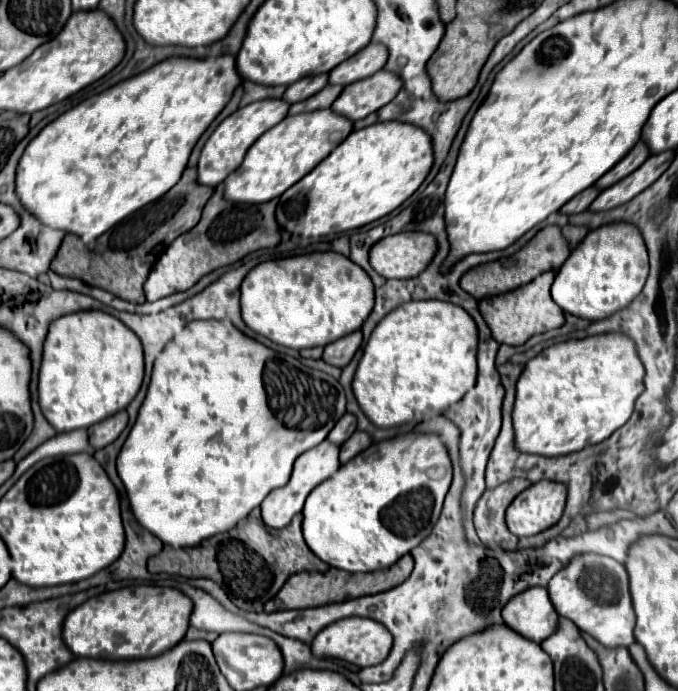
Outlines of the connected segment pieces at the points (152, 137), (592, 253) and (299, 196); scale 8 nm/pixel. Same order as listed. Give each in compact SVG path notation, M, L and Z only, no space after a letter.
M226 54L220 58L166 58L158 64L154 64L152 68L140 72L138 76L132 76L124 82L118 82L116 86L86 98L84 102L80 102L78 106L70 108L68 112L64 112L62 116L58 116L54 122L50 122L48 126L42 128L42 132L26 146L22 160L18 164L18 172L16 172L16 194L20 198L20 202L26 206L26 210L30 210L32 214L36 214L36 218L52 228L60 228L72 234L78 234L84 242L96 240L98 236L102 236L106 230L110 230L114 224L118 224L120 220L124 220L126 216L130 216L132 212L140 210L142 206L154 202L156 198L160 198L162 194L166 194L182 176L190 152L194 148L194 144L198 142L198 138L202 136L202 132L206 132L206 128L212 124L212 120L222 112L222 108L228 104L228 98L232 98L232 90L236 90L236 86L242 82L242 76L236 70L236 58Z
M628 222L604 224L590 230L560 266L554 284L554 302L574 316L602 320L628 306L644 288L648 276L648 254L640 230Z
M376 122L354 130L310 174L280 196L278 224L300 236L328 236L362 228L408 200L426 180L434 162L432 138L406 122Z

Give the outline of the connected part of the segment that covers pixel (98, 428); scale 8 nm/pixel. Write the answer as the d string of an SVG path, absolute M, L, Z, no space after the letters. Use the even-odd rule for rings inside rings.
M122 410L122 412L98 422L98 424L90 426L88 428L90 444L94 448L104 448L104 446L112 444L120 436L120 432L126 428L126 424L128 424L128 414L126 414L126 410Z

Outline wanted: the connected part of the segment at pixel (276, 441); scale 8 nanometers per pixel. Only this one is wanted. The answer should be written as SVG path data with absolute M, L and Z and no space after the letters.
M216 320L190 322L180 334L176 334L176 338L172 338L172 342L168 342L168 346L164 346L164 350L156 358L154 370L152 370L152 382L150 382L146 398L144 398L144 402L140 406L138 420L132 426L122 450L118 454L116 466L118 466L118 476L122 478L122 482L126 486L126 492L128 492L128 498L130 498L130 506L132 506L132 512L134 512L136 520L146 530L150 530L154 536L158 536L164 544L170 544L172 548L196 546L204 538L210 538L214 534L226 532L232 526L236 526L236 522L246 518L252 512L252 508L260 506L262 500L274 488L280 488L290 480L294 460L302 452L318 446L328 436L328 432L334 428L334 424L344 416L344 412L346 412L346 396L344 396L344 388L340 386L340 382L334 376L330 376L326 372L320 372L320 370L314 370L314 368L308 368L300 360L294 360L290 356L284 356L284 376L280 372L282 366L276 366L276 388L274 388L274 398L270 398L268 388L264 384L264 368L268 364L276 364L276 360L280 364L280 354L276 350L272 350L272 348L260 344L258 340L246 336L244 332L236 330L236 326L232 326L232 322L216 322Z

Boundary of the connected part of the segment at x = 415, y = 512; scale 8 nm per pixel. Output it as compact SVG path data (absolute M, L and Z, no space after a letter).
M408 432L374 442L312 490L302 510L304 540L320 560L340 570L388 568L432 532L450 484L452 462L438 434Z

